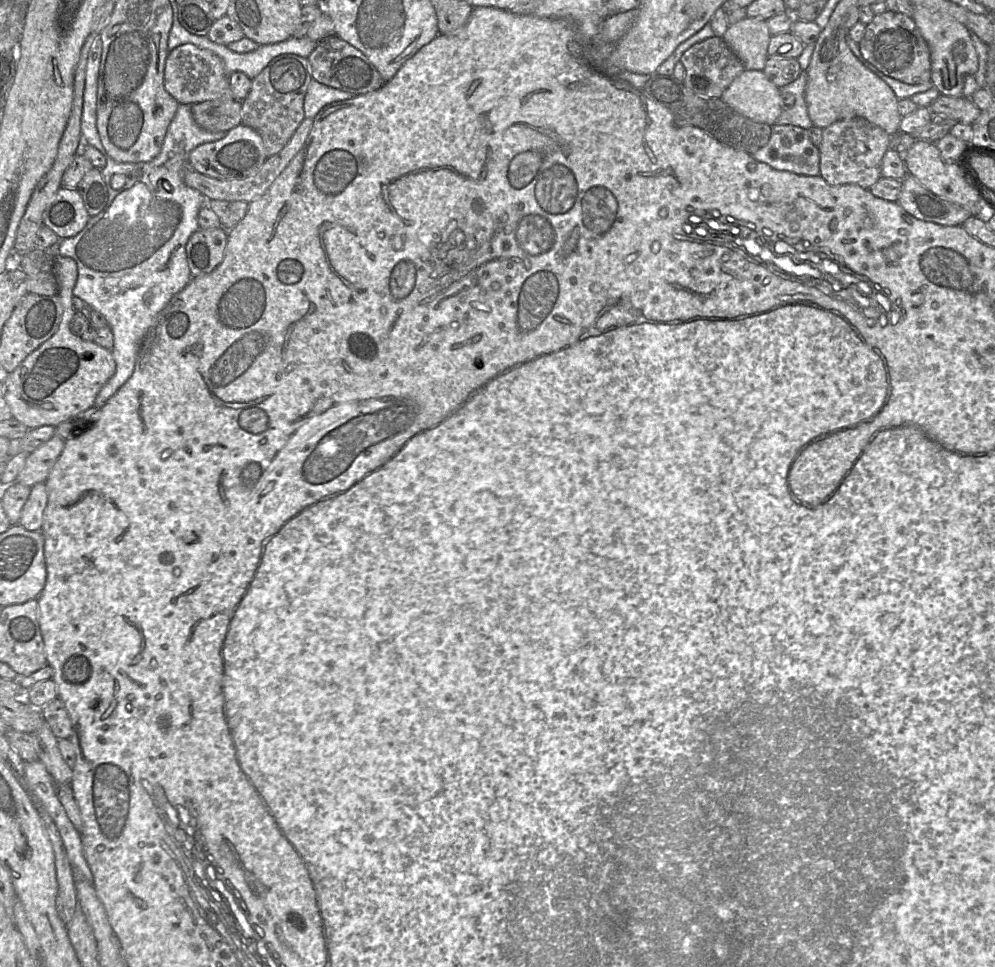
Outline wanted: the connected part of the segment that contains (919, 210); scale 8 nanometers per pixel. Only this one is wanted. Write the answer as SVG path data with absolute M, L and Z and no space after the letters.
M907 173L897 203L915 218L942 226L962 226L971 211L933 194Z

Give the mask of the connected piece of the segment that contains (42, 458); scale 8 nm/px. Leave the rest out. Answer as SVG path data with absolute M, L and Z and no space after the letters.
M54 435L35 451L28 454L16 481L31 488L35 484L45 482L62 453L64 445L65 440Z

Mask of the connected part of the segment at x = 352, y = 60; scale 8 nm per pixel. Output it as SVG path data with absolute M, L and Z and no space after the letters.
M336 35L319 41L307 59L313 79L326 86L349 92L353 96L377 90L384 84L381 75L368 58Z

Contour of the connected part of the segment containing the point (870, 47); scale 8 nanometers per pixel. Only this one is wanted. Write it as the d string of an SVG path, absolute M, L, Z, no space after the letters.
M889 10L875 15L859 46L865 59L886 76L910 85L931 81L930 51L911 17Z

